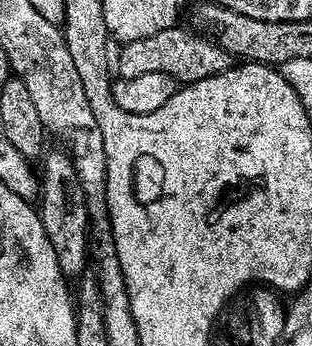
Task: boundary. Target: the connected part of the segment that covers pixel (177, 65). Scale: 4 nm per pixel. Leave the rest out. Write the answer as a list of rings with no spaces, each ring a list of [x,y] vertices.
[[[175,25],[160,33],[140,37],[140,41],[121,44],[116,71],[123,79],[140,77],[144,73],[168,73],[179,84],[204,81],[216,73],[224,73],[232,65],[232,56],[213,39],[185,26]]]

